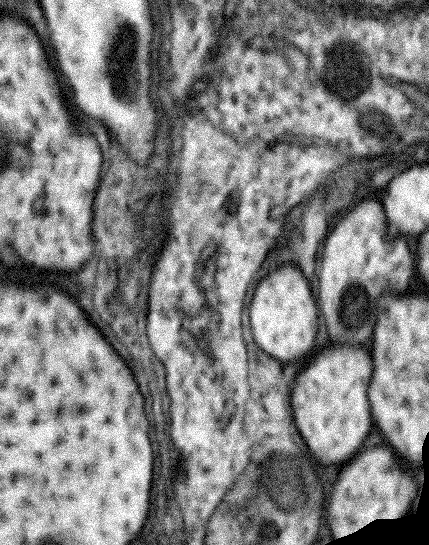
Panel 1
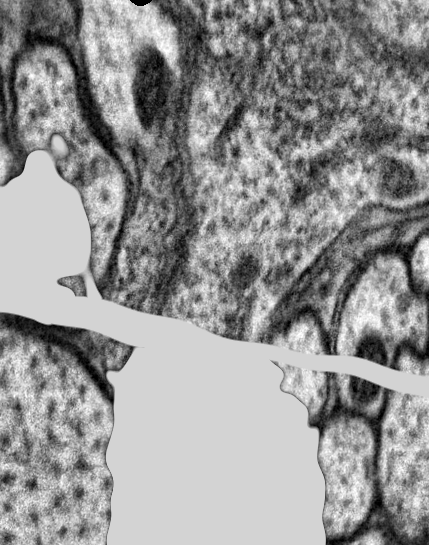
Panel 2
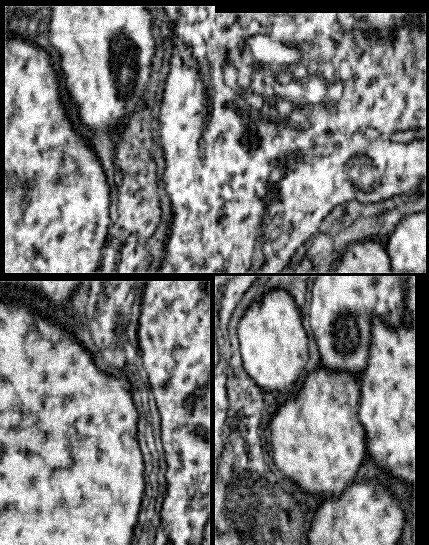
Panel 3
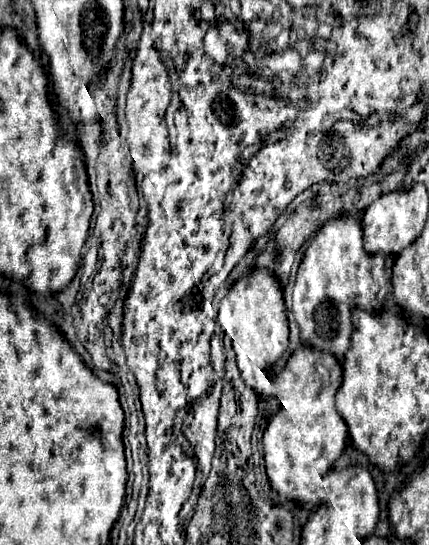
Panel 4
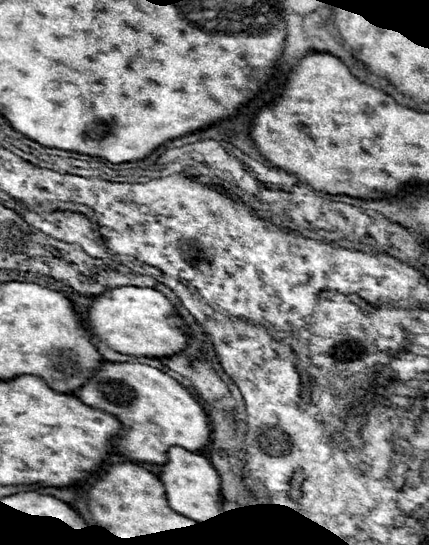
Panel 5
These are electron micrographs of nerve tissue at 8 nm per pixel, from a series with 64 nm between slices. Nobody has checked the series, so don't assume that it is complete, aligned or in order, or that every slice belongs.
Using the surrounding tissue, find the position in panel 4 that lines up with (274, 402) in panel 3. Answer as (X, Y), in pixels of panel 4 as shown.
(268, 413)

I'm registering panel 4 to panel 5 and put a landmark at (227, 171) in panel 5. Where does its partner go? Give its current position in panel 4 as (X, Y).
(98, 301)

